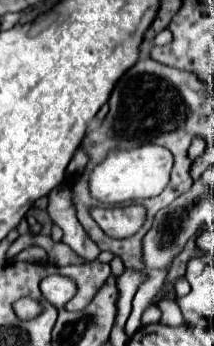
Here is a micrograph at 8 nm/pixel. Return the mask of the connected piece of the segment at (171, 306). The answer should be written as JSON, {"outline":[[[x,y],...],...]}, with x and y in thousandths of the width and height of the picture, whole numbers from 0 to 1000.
{"outline":[[[818,861],[808,867],[752,867],[734,884],[762,902],[752,908],[752,936],[790,936],[790,942],[855,936],[855,913],[846,913],[846,896],[836,896]]]}

